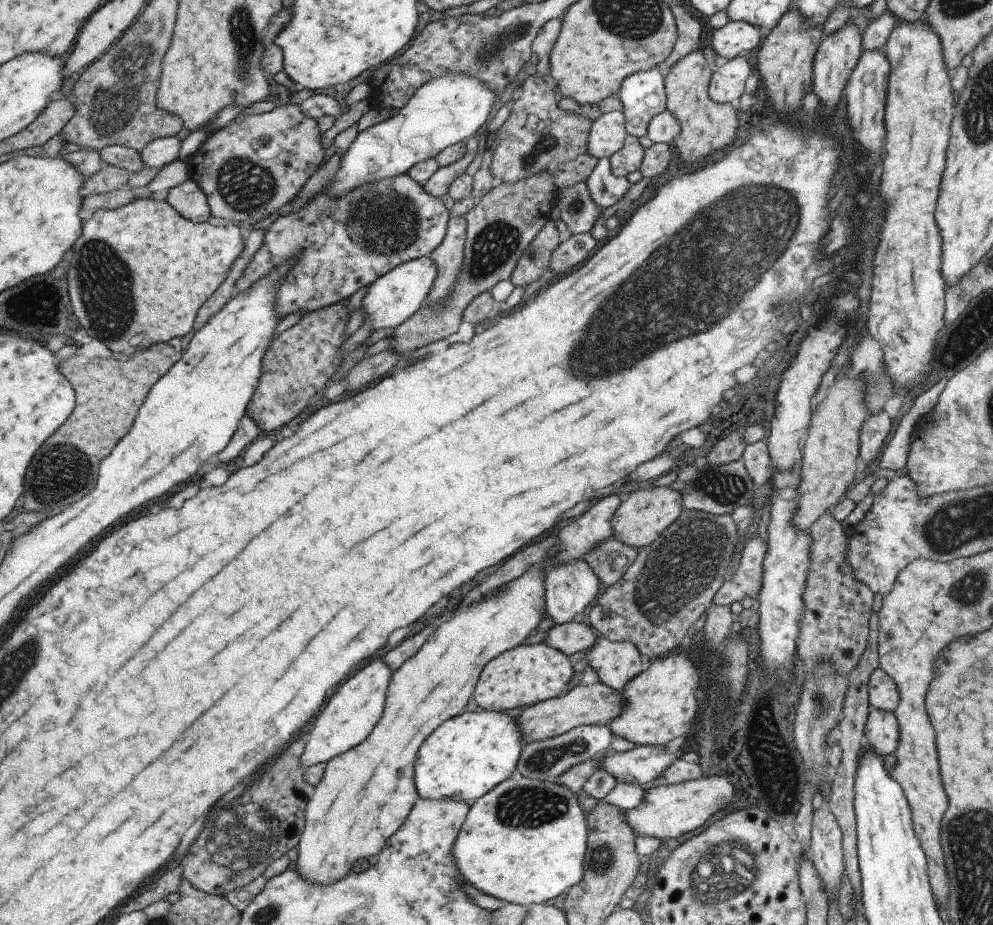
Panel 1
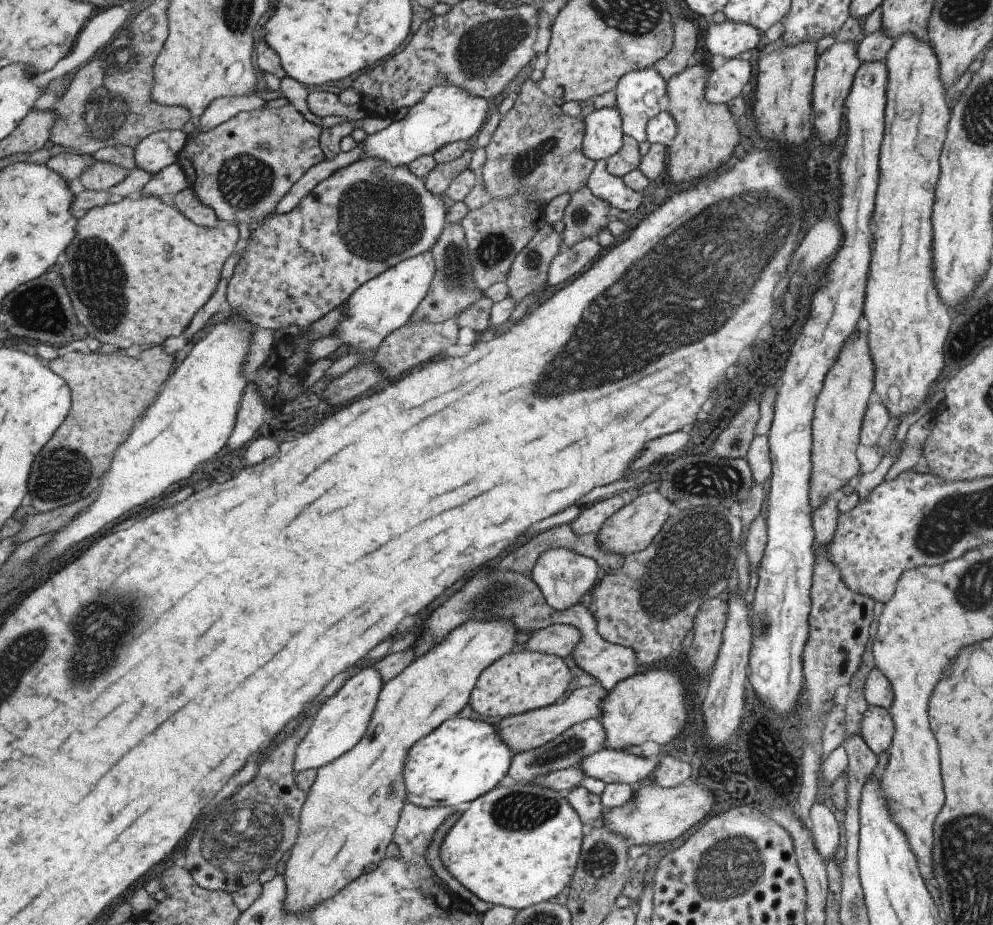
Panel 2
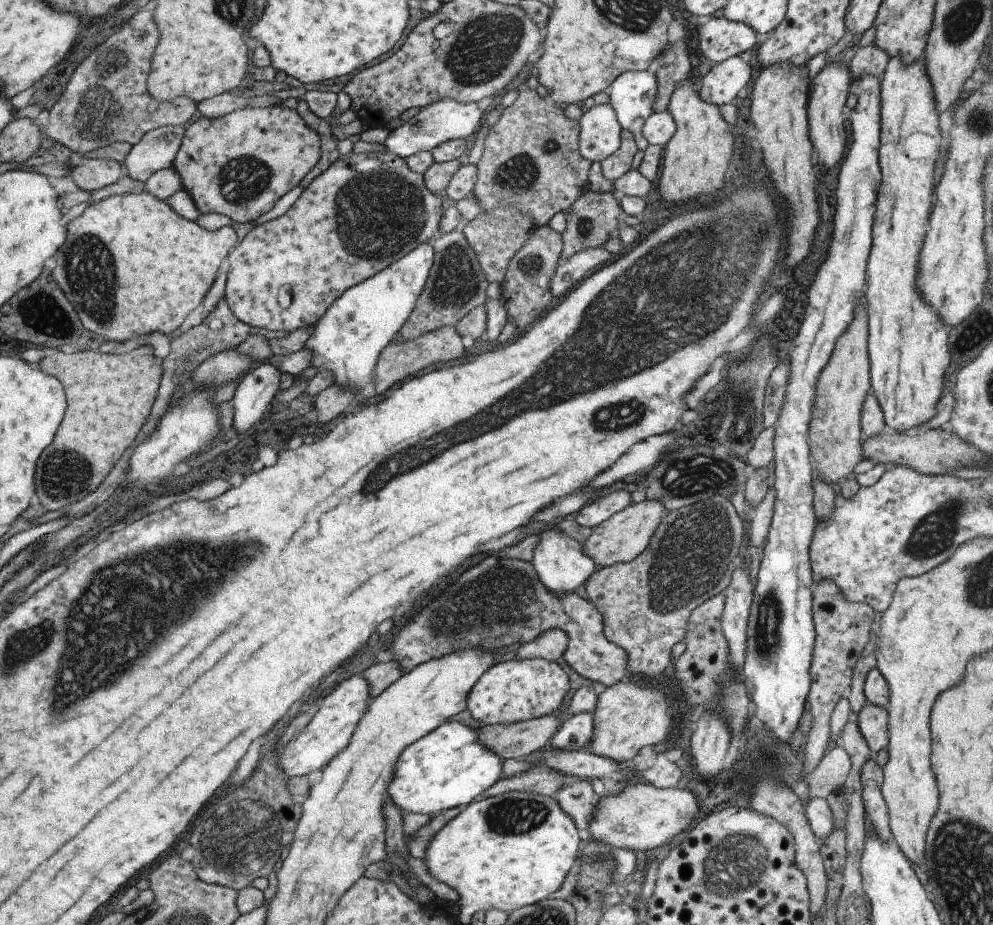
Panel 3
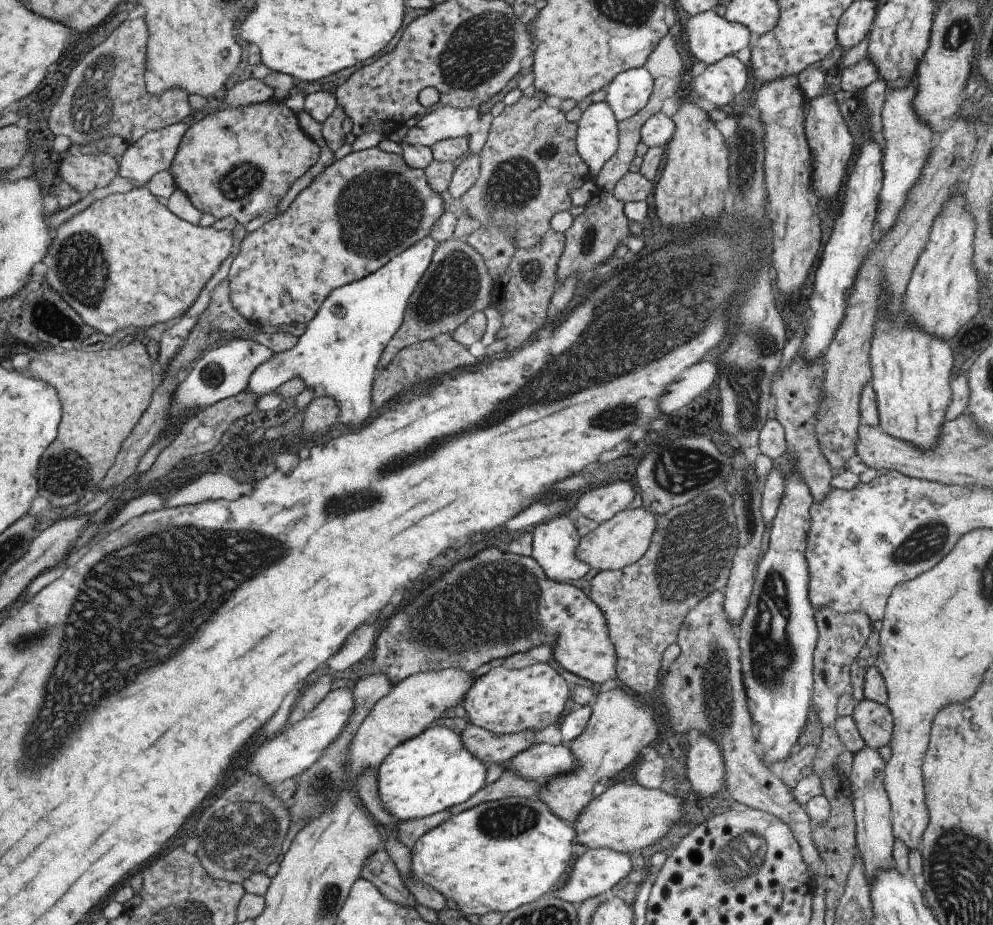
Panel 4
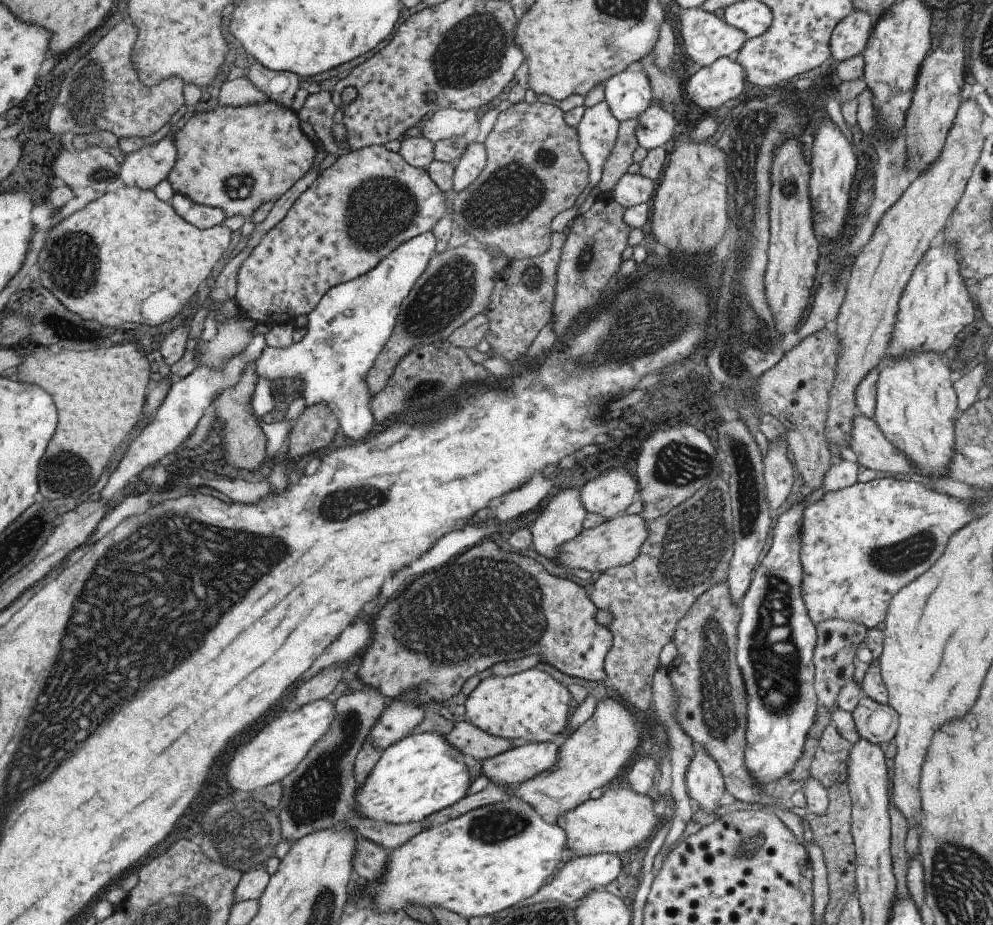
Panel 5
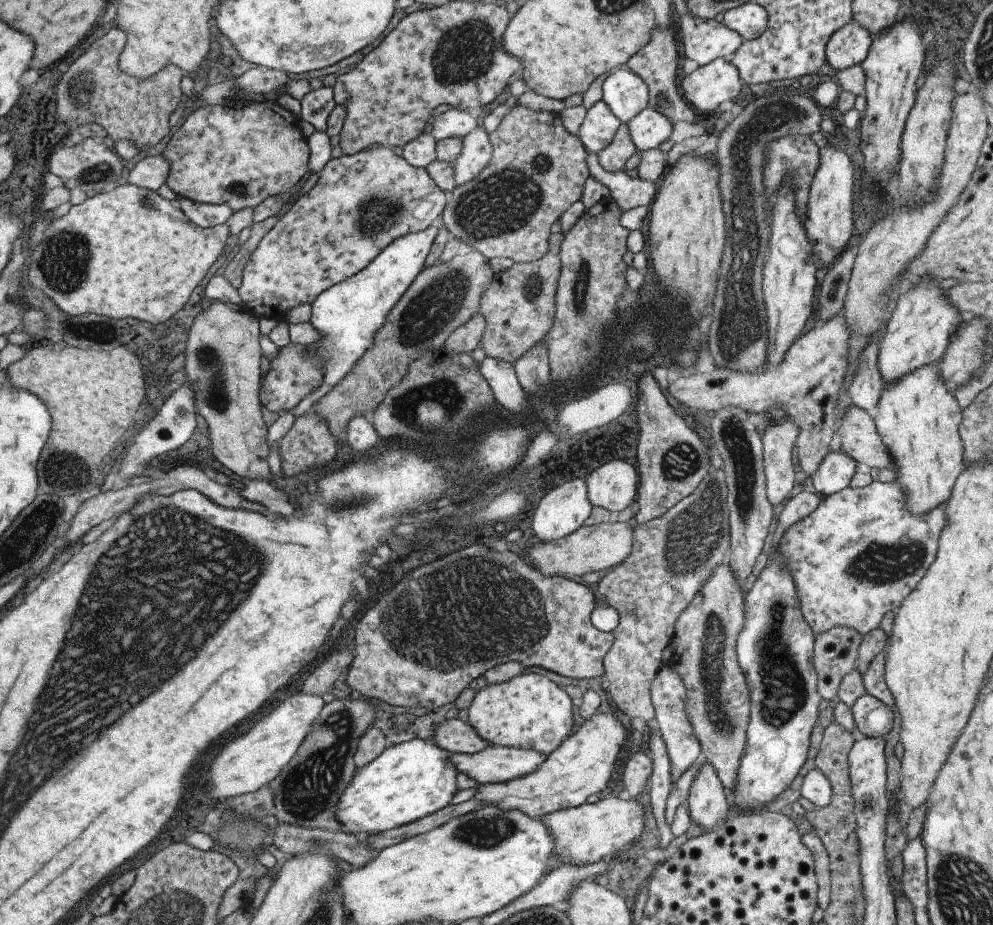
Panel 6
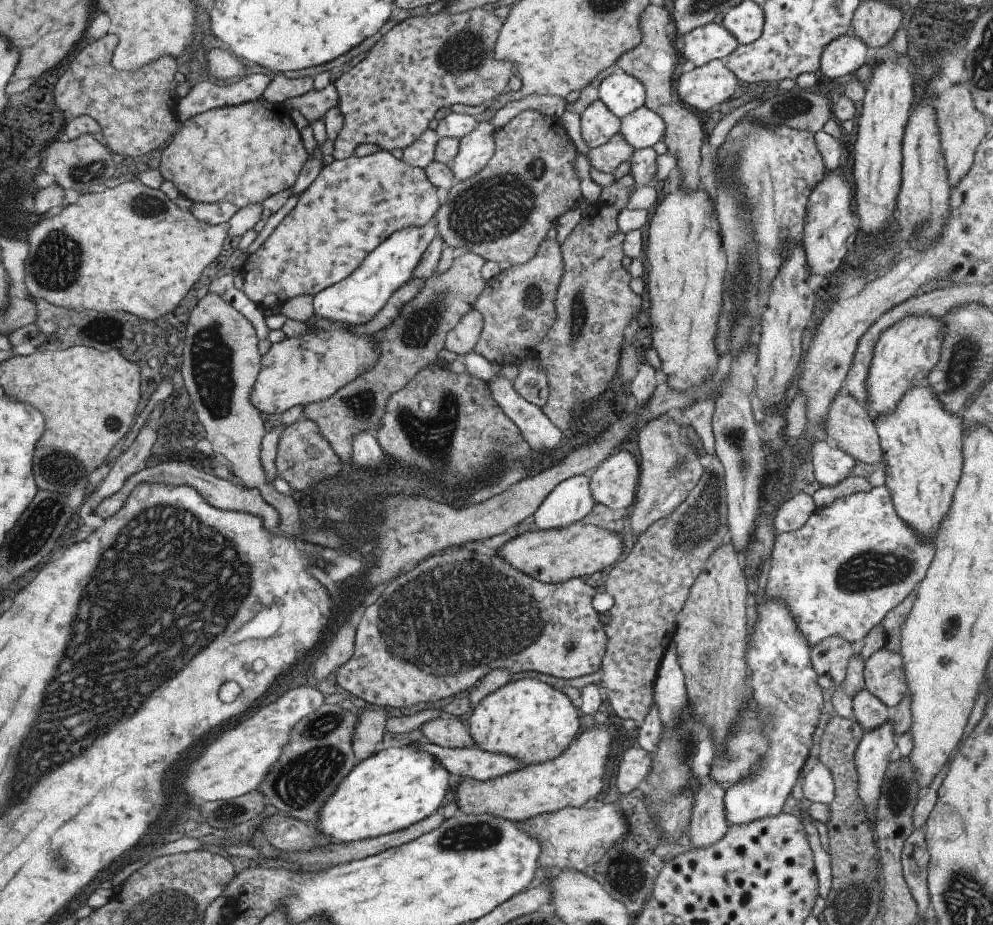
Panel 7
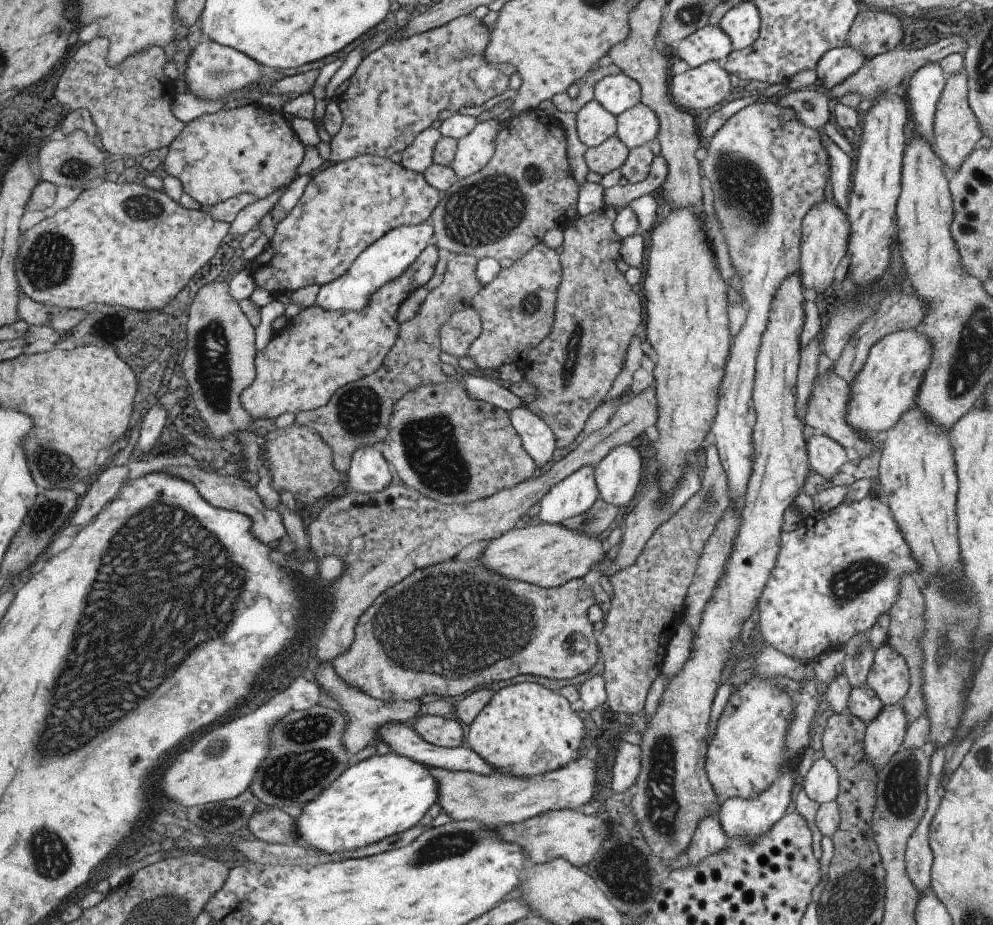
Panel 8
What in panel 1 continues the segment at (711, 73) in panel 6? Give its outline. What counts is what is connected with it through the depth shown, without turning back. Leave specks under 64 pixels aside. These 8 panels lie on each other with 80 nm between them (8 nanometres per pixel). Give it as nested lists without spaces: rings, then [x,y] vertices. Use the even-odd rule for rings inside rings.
[[[742,57],[729,59],[723,66],[713,68],[708,82],[708,97],[716,103],[735,104],[743,88],[745,80],[751,74],[751,67]]]

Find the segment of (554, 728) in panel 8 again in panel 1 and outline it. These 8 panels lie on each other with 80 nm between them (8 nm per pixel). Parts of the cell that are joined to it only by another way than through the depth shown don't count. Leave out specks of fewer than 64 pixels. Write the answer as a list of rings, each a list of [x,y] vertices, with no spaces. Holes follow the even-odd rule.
[[[542,642],[529,645],[521,643],[492,658],[483,667],[472,692],[473,700],[483,711],[498,713],[531,706],[559,697],[573,673],[567,656],[562,652],[549,648]]]

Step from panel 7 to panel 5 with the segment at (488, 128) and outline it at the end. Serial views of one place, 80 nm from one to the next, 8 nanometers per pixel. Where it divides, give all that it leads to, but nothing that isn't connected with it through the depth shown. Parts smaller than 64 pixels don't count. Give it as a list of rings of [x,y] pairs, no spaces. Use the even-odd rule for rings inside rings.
[[[468,140],[465,150],[455,161],[452,174],[452,189],[456,192],[468,188],[477,178],[486,163],[486,150],[483,143]]]

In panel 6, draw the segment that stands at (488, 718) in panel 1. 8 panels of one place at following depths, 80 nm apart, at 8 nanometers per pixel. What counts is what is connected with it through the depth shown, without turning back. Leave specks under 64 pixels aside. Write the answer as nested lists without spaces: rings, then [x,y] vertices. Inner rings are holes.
[[[414,739],[384,748],[367,764],[361,768],[356,767],[349,784],[340,794],[334,808],[333,816],[340,824],[341,831],[361,837],[367,833],[380,833],[409,824],[447,806],[455,794],[455,785],[457,785],[455,784],[457,772],[448,754],[433,740]]]

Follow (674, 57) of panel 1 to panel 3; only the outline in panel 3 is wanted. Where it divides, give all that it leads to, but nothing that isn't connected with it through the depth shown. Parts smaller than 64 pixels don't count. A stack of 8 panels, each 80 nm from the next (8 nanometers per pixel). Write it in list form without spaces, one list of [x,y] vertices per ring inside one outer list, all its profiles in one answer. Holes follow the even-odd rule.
[[[684,36],[672,44],[673,52],[676,54],[675,62],[668,67],[659,67],[654,74],[657,86],[651,104],[653,113],[666,110],[673,91],[694,71],[689,66],[689,58],[687,58],[687,40],[688,38]]]

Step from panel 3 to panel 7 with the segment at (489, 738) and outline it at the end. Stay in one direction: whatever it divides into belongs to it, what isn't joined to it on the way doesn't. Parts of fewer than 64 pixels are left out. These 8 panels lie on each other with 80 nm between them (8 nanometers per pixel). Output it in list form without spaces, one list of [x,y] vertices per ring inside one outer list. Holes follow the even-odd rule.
[[[436,717],[421,726],[422,738],[446,749],[475,747],[462,718]]]

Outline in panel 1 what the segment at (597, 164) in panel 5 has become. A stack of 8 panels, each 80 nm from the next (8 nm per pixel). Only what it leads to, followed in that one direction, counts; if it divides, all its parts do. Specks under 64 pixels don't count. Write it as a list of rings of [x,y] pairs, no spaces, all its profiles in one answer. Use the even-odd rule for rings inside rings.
[[[621,111],[598,113],[598,117],[591,121],[588,130],[587,152],[596,159],[608,159],[617,152],[626,135],[624,119]]]

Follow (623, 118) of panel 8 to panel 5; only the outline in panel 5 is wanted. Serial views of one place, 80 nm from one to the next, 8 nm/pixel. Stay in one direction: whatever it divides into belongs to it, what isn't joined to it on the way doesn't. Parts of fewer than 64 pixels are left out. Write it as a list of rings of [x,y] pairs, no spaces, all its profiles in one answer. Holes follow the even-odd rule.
[[[650,104],[637,117],[634,135],[638,146],[646,151],[663,146],[673,134],[675,121],[673,114],[667,113],[655,104]]]

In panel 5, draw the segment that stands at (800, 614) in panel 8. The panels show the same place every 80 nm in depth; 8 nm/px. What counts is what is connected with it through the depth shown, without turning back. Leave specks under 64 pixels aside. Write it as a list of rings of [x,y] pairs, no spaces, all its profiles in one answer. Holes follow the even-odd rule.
[[[885,477],[873,479],[866,483],[855,482],[851,486],[823,493],[823,496],[817,502],[802,510],[800,531],[798,532],[798,559],[802,570],[800,593],[809,620],[814,627],[829,619],[841,619],[850,623],[857,623],[866,629],[877,626],[879,622],[884,620],[892,596],[906,584],[921,576],[937,560],[937,556],[941,556],[941,548],[944,548],[949,535],[967,524],[973,517],[969,499],[957,499],[947,494],[937,494],[928,486],[920,482],[912,482],[908,478],[896,480],[895,478]]]

